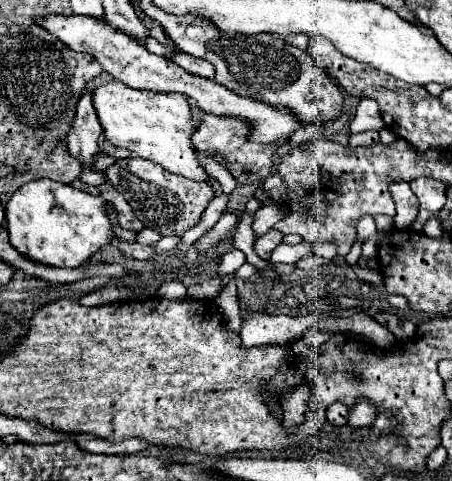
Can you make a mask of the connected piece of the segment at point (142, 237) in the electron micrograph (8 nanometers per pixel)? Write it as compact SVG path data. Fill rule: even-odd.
M144 228L144 230L141 230L139 233L137 233L137 242L144 245L151 245L159 241L161 237L162 236L156 231L153 231L149 228Z

